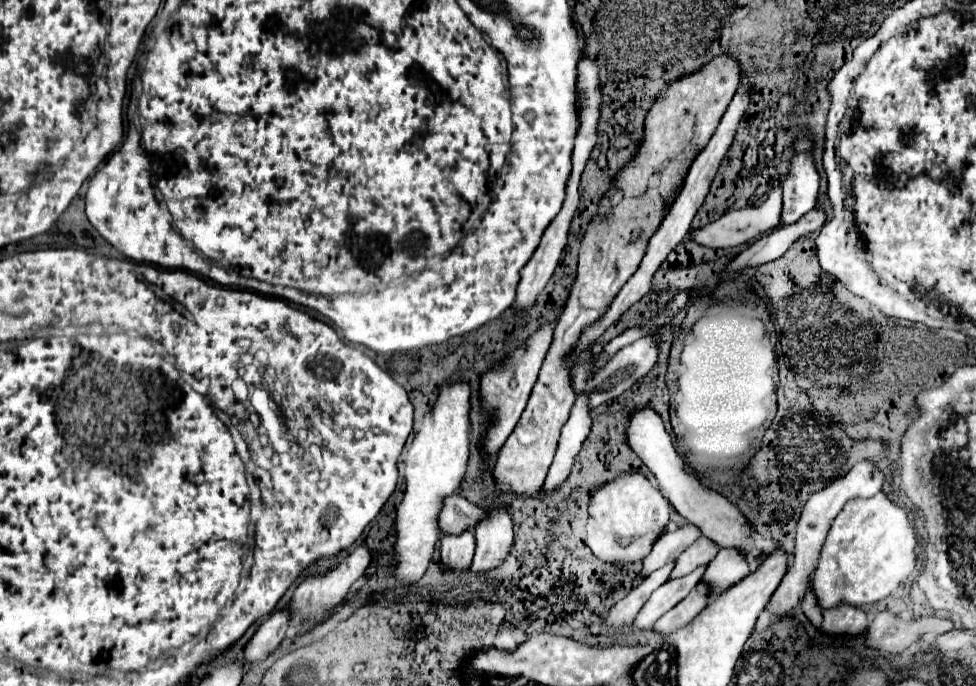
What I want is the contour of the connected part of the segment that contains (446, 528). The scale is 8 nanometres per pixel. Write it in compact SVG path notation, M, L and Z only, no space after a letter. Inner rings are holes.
M453 494L447 496L447 502L441 506L441 516L437 516L437 524L443 532L459 534L465 528L475 528L481 520L483 510L475 504L471 504L467 498Z

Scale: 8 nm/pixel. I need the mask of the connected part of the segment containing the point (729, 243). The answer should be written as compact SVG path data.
M773 188L773 192L769 194L767 202L759 208L743 208L743 210L729 210L727 214L723 214L719 220L705 224L703 228L695 228L689 232L689 240L707 246L707 248L735 248L741 246L745 242L753 242L759 236L767 234L771 228L779 226L779 214L781 214L781 188Z

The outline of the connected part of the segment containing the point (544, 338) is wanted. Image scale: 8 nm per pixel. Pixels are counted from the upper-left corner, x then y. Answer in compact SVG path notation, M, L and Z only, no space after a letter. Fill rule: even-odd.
M557 320L537 328L517 350L509 352L505 356L505 360L501 360L499 364L495 364L493 368L489 368L483 376L481 376L481 404L487 412L491 412L495 416L495 424L487 430L487 442L485 442L485 448L487 448L487 454L489 454L489 462L493 464L495 458L497 458L497 452L499 448L505 444L507 436L511 434L511 430L515 428L521 412L525 410L525 404L527 404L527 398L537 382L537 376L539 376L539 370L541 370L541 364L545 360L545 354L549 350L549 344L553 342L553 332L555 332L555 326L557 326Z

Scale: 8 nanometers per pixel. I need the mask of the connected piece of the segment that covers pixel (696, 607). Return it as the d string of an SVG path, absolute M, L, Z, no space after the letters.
M699 582L693 588L693 592L685 600L681 600L677 608L671 608L665 616L661 616L653 628L661 634L671 634L677 628L689 624L707 606L707 602L709 602L709 590L703 582Z

